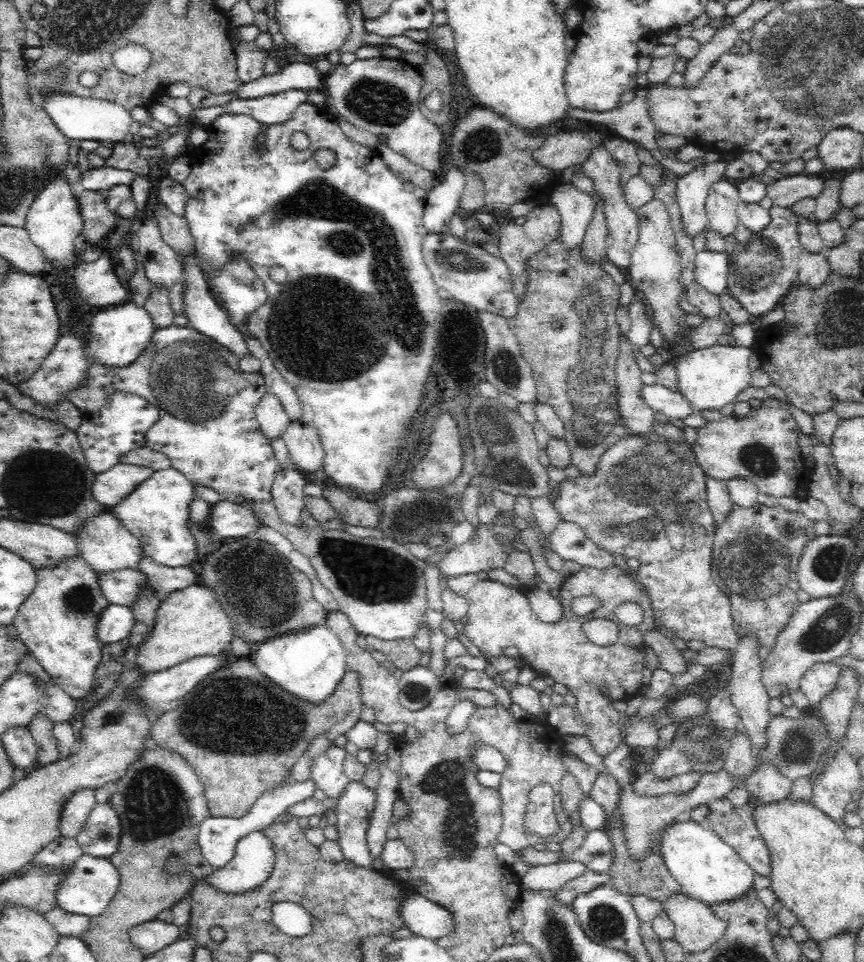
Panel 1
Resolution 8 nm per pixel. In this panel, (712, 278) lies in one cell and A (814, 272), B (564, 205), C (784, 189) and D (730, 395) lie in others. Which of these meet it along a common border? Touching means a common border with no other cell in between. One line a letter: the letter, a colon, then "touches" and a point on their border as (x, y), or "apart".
A: apart
B: apart
C: apart
D: apart

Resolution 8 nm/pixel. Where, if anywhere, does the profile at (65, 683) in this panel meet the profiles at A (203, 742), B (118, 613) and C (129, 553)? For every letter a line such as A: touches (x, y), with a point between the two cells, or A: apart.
A: apart
B: touches (95, 623)
C: touches (88, 565)

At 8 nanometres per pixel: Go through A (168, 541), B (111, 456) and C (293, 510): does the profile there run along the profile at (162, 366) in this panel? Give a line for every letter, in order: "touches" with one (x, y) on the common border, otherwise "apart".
A: touches (181, 474)
B: touches (134, 394)
C: touches (271, 485)

